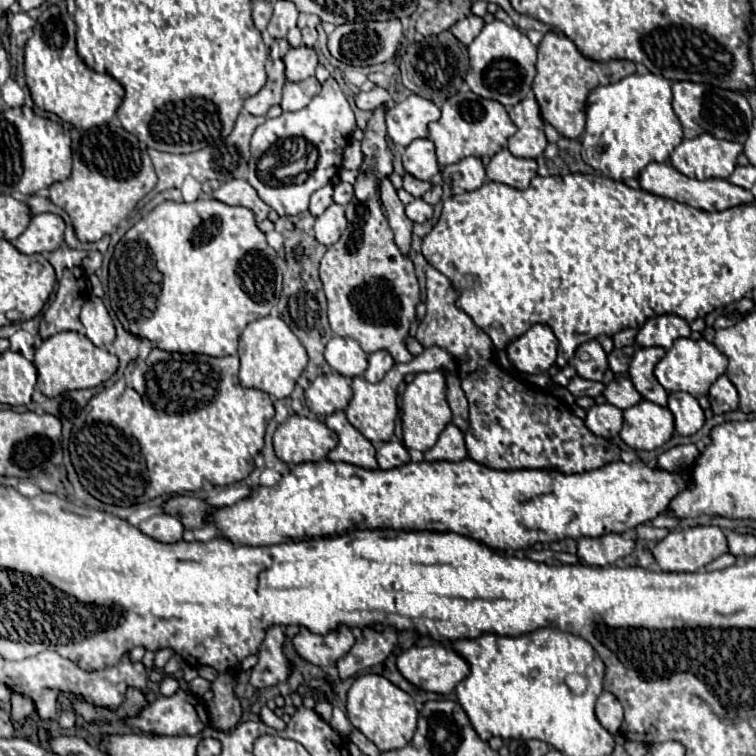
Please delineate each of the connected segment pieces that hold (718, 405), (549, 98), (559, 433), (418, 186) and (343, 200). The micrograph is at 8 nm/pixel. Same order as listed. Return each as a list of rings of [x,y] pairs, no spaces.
[[[720,376],[710,388],[710,404],[714,414],[726,414],[738,408],[738,392],[728,376]]]
[[[548,32],[538,46],[538,62],[536,62],[536,78],[534,78],[534,96],[540,102],[542,118],[552,124],[564,138],[578,138],[584,132],[586,124],[586,104],[588,94],[606,84],[615,83],[624,76],[630,76],[636,72],[636,64],[630,60],[610,60],[606,64],[594,62],[584,58],[574,42],[562,34]]]
[[[426,268],[426,316],[416,332],[424,348],[440,346],[458,364],[458,378],[470,402],[470,428],[466,432],[468,456],[494,470],[558,470],[576,474],[620,460],[620,448],[594,436],[582,418],[562,406],[560,398],[544,388],[528,386],[504,372],[494,360],[494,346],[472,318],[454,306],[458,292],[436,268]]]
[[[404,174],[404,190],[410,192],[414,198],[420,198],[426,190],[430,190],[430,182],[424,182],[424,180],[418,180],[410,174]]]
[[[340,182],[340,184],[334,188],[334,202],[336,202],[336,204],[344,204],[344,206],[346,206],[352,196],[354,196],[354,188],[352,188],[352,184],[348,184],[348,182]]]

